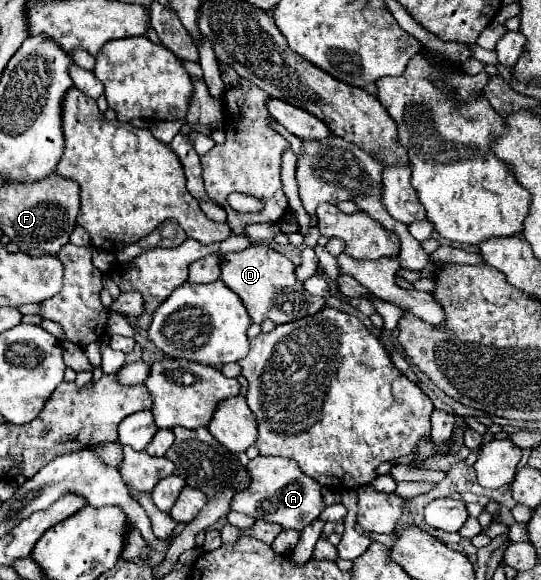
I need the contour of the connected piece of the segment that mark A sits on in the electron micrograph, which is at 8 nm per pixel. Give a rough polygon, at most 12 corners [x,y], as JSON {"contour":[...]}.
{"contour":[[257,456],[231,510],[303,530],[325,510],[289,458]]}

